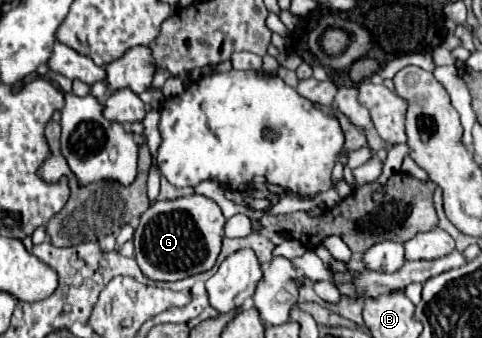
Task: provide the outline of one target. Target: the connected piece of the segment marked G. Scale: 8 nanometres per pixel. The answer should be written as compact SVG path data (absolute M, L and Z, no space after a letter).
M192 194L176 200L152 202L134 230L134 256L150 280L182 280L210 270L220 254L224 214L206 196Z

